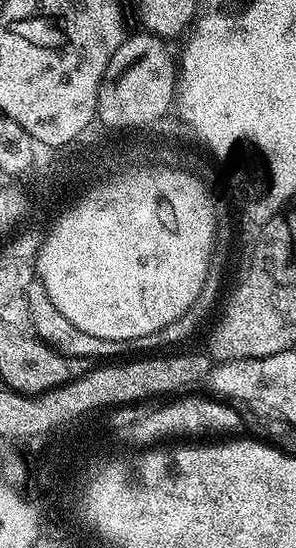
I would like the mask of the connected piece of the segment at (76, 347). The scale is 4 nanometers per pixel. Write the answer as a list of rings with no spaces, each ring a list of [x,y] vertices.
[[[31,285],[30,303],[35,324],[38,326],[39,332],[43,333],[41,340],[46,342],[47,345],[54,346],[59,353],[64,353],[67,357],[81,357],[84,359],[90,359],[90,357],[103,357],[99,359],[127,359],[132,354],[147,355],[152,351],[166,350],[166,345],[175,345],[178,341],[183,341],[186,337],[193,336],[202,327],[203,320],[211,313],[211,305],[207,302],[207,299],[197,300],[189,311],[185,311],[185,315],[181,315],[181,319],[169,323],[169,327],[161,327],[161,331],[153,331],[145,338],[129,342],[114,341],[113,339],[97,339],[97,335],[88,335],[87,332],[81,331],[81,327],[73,327],[73,323],[69,323],[69,319],[65,319],[65,315],[61,311],[57,311],[57,307],[53,305],[53,299],[49,299],[49,291],[45,288],[40,288],[39,285]]]

